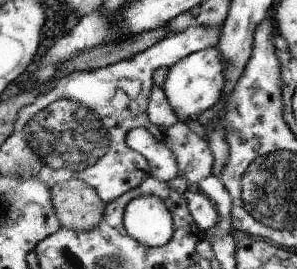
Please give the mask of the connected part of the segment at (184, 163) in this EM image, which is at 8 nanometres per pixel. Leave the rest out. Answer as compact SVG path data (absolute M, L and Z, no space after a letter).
M180 121L164 135L178 160L179 173L192 187L196 187L199 181L212 175L214 158L207 142Z

